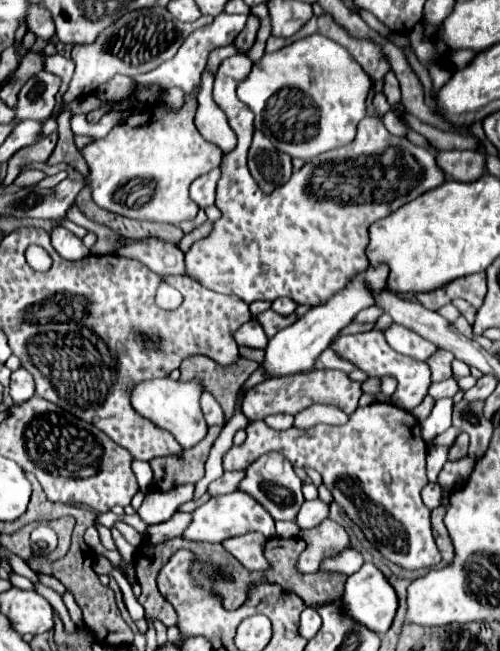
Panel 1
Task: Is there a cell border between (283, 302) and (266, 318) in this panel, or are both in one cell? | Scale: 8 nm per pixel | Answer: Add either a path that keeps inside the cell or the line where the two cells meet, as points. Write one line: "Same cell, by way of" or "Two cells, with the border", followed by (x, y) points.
Two cells, with the border (271, 308), (276, 313), (279, 313), (283, 316), (289, 316), (293, 312), (296, 312)

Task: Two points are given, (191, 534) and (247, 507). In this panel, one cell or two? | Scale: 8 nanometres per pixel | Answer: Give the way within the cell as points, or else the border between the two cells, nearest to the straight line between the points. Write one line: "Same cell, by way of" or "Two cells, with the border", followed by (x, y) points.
Same cell, by way of (218, 526)

